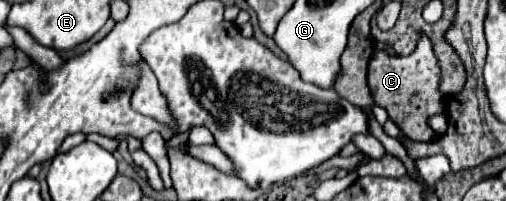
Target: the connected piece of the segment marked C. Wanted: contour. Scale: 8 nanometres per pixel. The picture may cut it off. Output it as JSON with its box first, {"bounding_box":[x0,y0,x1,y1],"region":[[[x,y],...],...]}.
{"bounding_box":[368,37,444,141],"region":[[[420,37],[414,53],[408,57],[386,57],[386,53],[374,53],[368,63],[368,87],[374,105],[388,111],[388,117],[400,127],[400,131],[412,141],[430,141],[436,133],[428,127],[426,119],[436,113],[444,113],[444,95],[438,91],[440,69],[434,57],[432,45],[426,37]]]}

